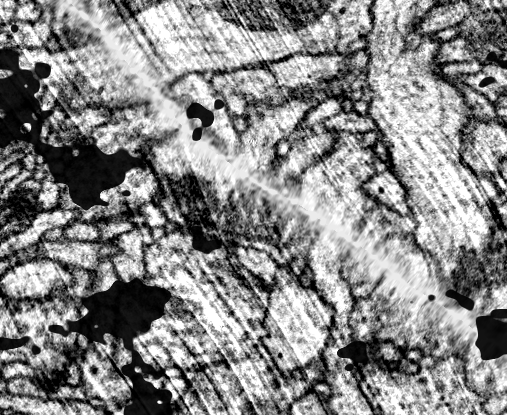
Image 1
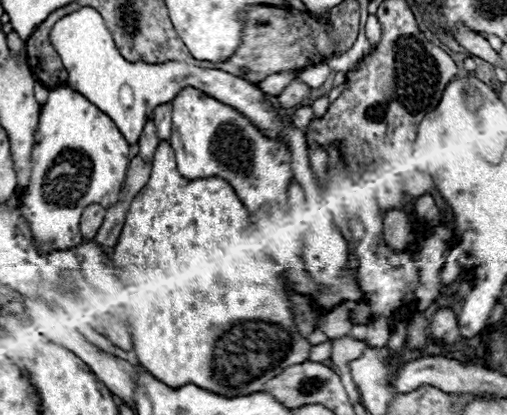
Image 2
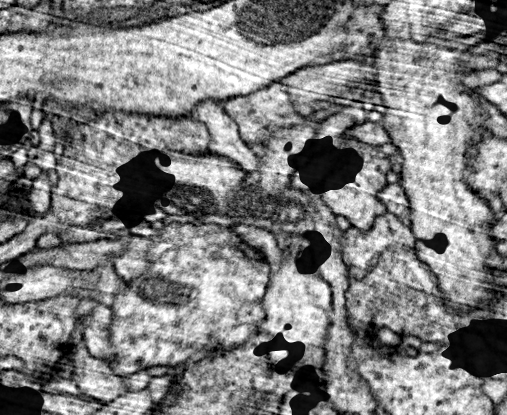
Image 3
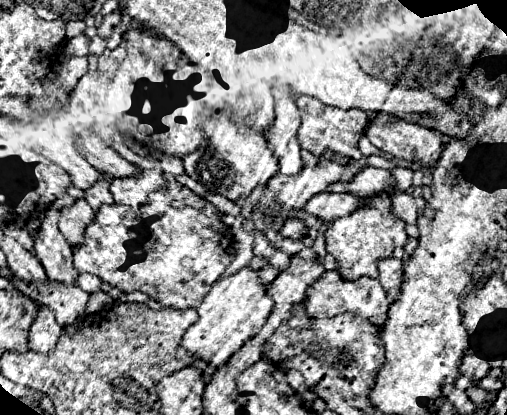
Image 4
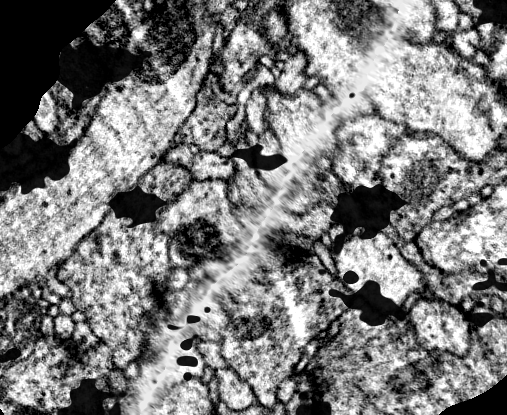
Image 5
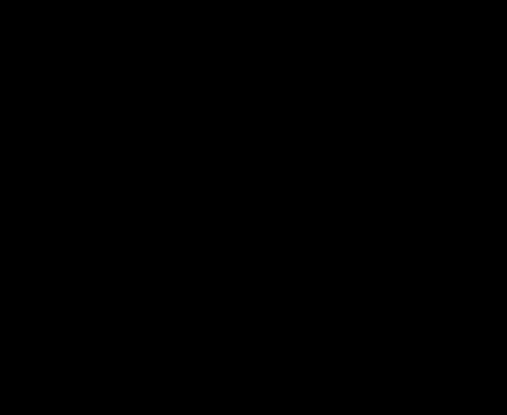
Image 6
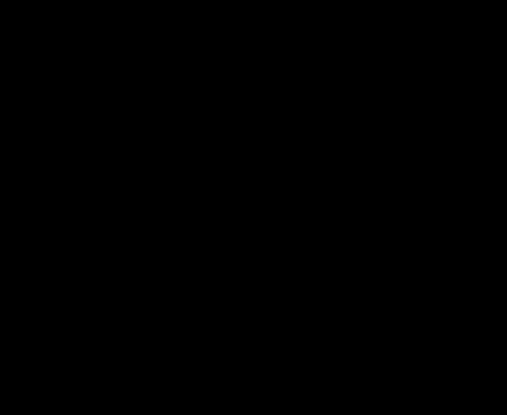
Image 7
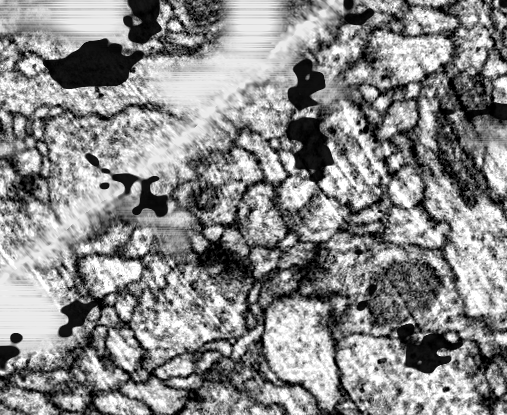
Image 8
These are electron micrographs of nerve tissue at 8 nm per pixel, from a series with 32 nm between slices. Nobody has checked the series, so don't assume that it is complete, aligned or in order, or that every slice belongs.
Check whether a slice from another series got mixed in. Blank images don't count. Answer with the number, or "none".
2

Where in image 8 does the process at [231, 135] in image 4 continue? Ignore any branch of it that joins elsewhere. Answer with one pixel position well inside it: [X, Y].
[216, 196]

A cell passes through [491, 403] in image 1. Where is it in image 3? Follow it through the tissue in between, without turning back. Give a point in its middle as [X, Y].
[496, 390]

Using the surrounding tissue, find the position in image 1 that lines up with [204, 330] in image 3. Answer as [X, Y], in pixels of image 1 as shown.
[214, 340]

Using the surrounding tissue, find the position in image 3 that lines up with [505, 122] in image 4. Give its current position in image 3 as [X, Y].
[413, 6]

